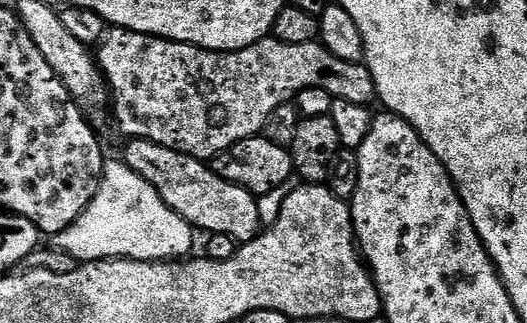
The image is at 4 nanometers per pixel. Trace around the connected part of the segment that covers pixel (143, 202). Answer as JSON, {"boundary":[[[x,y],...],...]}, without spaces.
{"boundary":[[[118,159],[118,161],[105,162],[98,194],[68,228],[53,234],[52,245],[53,248],[72,255],[79,263],[115,261],[118,257],[129,261],[172,261],[186,259],[193,254],[190,252],[194,249],[194,236],[196,236],[194,226],[189,225],[180,215],[176,215],[176,211],[172,211],[168,203],[164,203],[156,187],[152,187],[152,183],[136,175],[136,171],[127,167],[125,160]]]}

